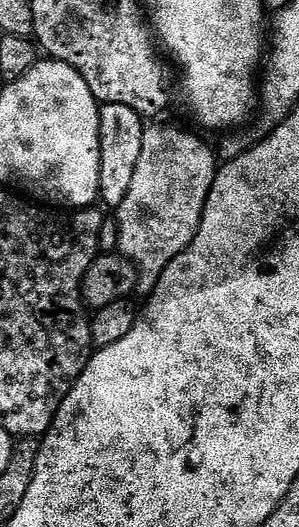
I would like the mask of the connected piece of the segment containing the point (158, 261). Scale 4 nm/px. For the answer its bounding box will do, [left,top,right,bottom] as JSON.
[118,124,218,294]

